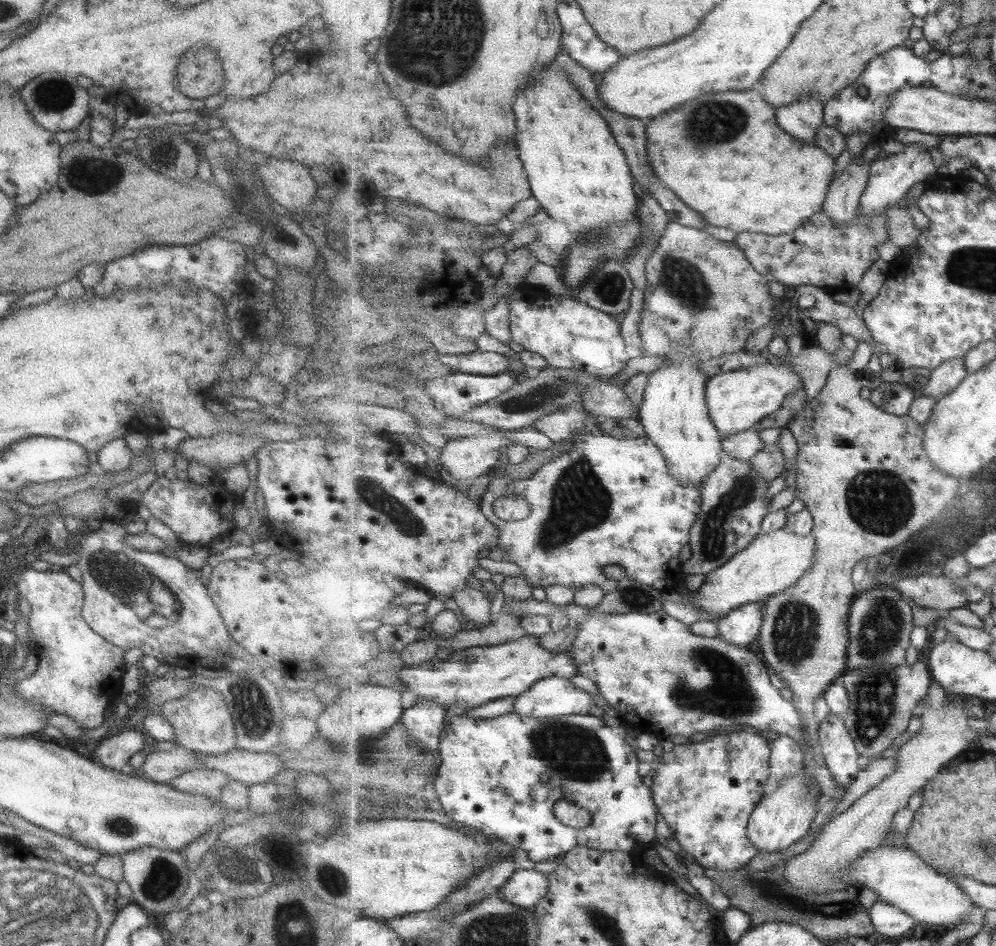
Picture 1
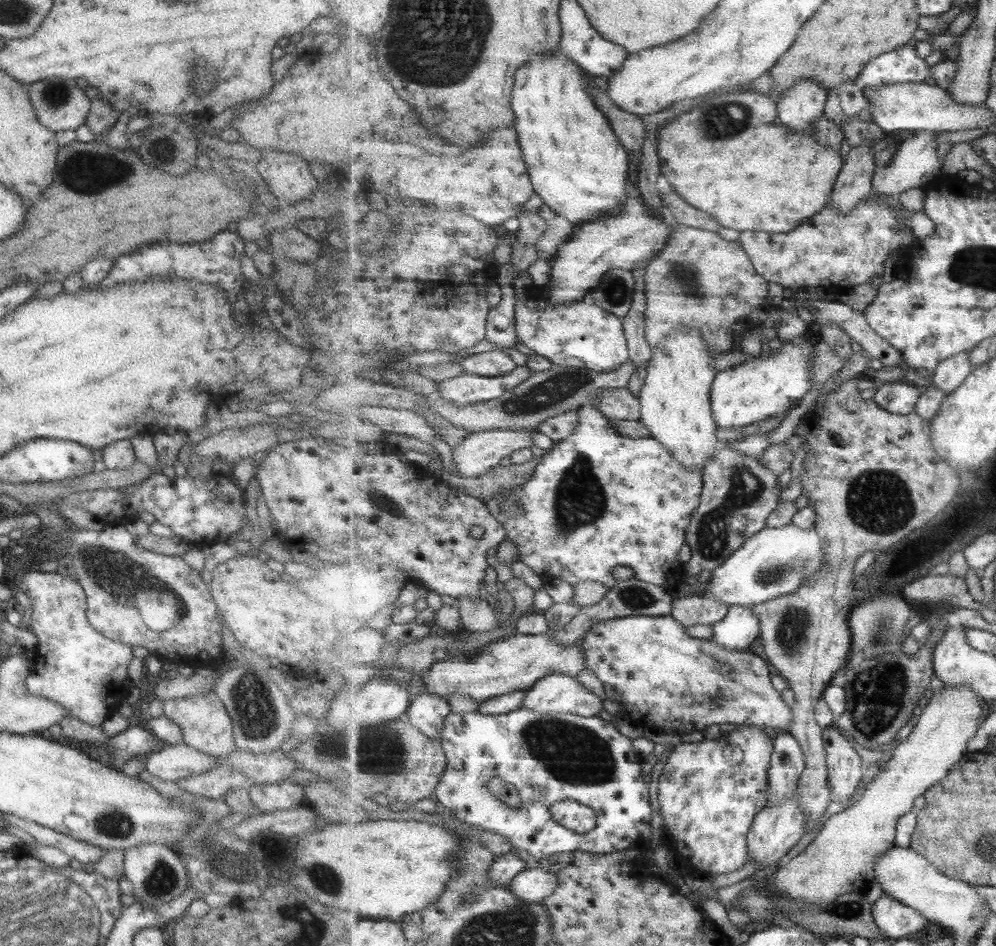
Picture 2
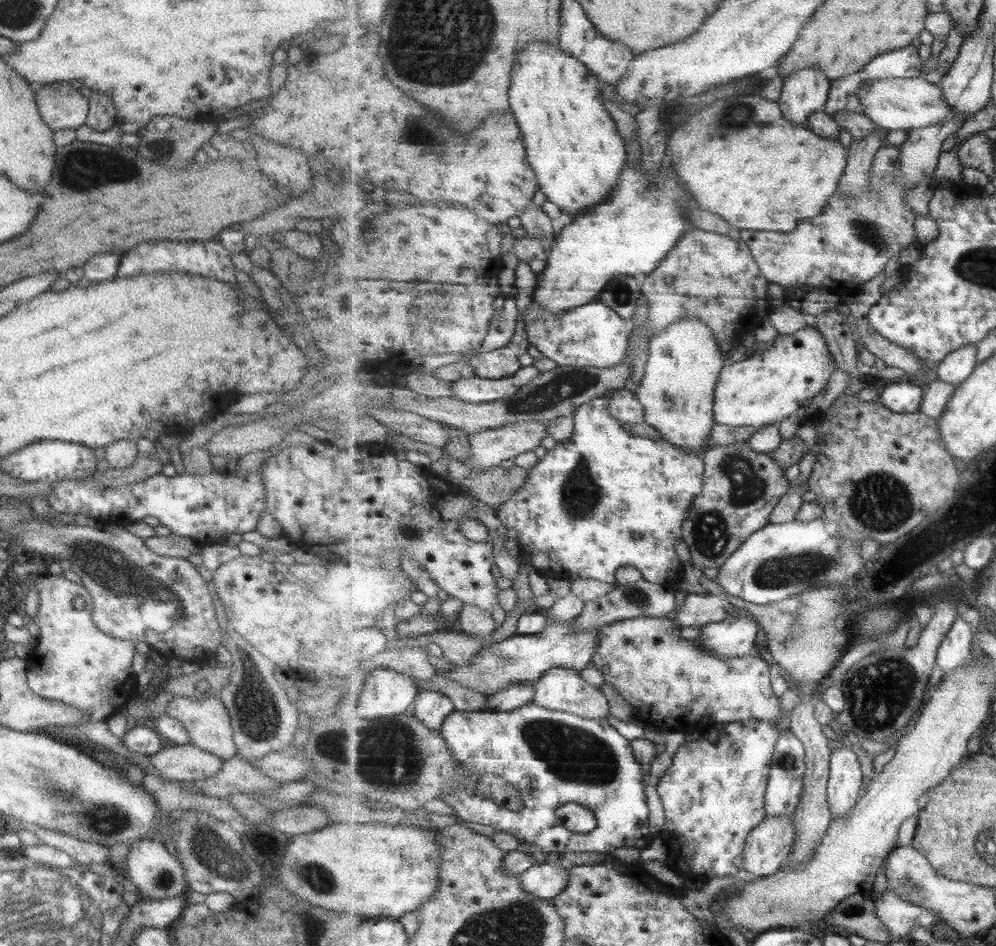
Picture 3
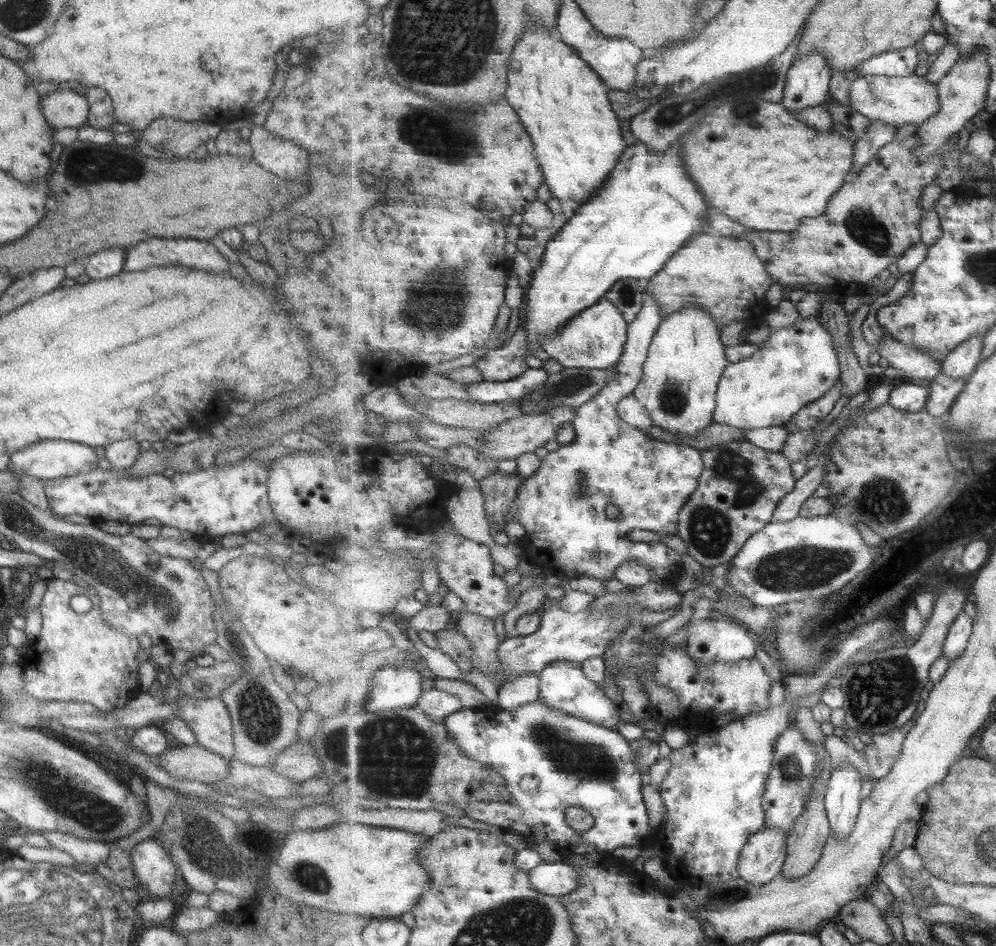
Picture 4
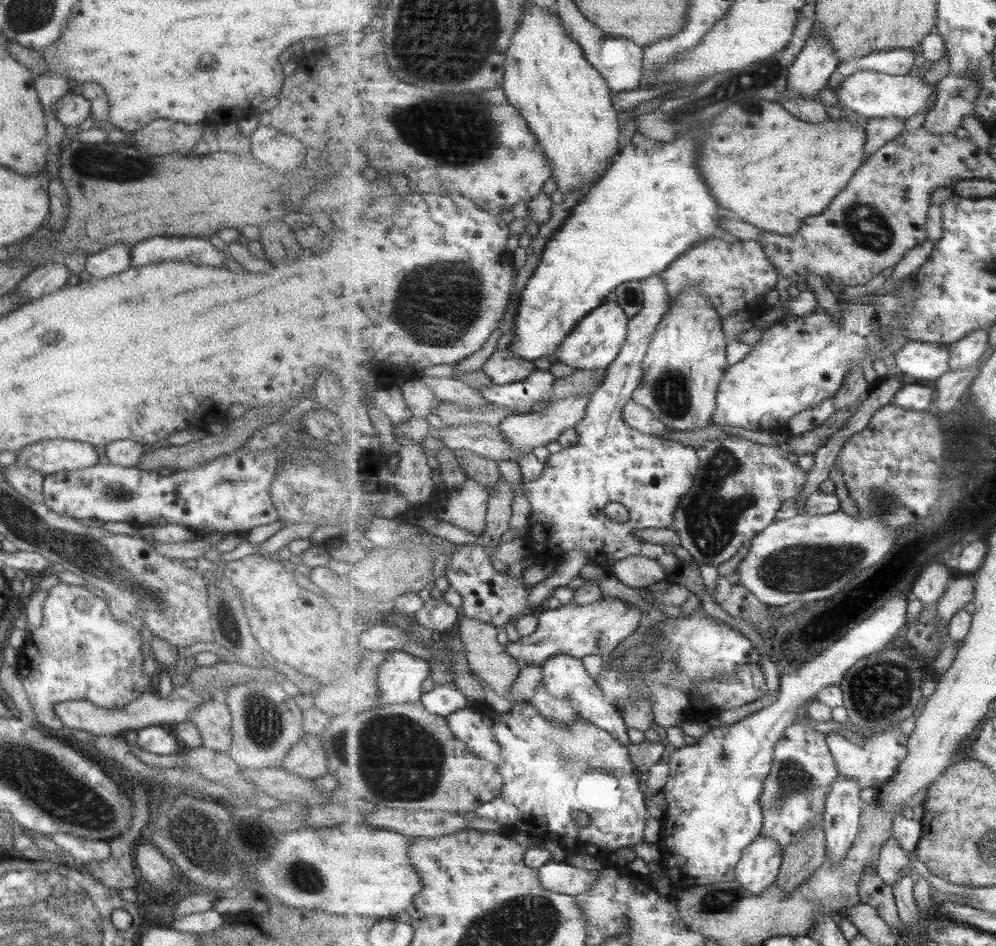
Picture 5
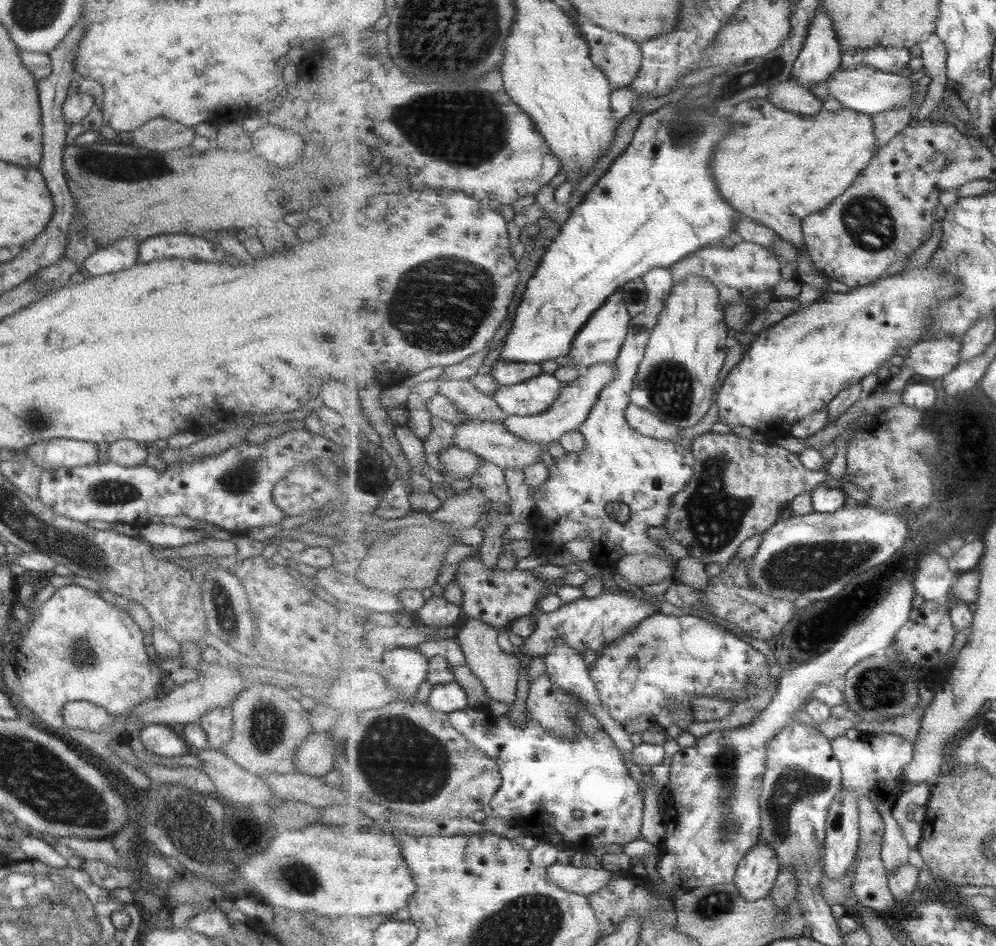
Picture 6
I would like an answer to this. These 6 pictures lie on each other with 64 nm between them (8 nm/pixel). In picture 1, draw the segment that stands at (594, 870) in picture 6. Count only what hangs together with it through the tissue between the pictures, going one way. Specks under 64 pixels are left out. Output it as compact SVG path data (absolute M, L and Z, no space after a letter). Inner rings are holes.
M532 869L515 870L515 874L501 886L507 901L525 909L535 909L539 900L549 894L549 876Z

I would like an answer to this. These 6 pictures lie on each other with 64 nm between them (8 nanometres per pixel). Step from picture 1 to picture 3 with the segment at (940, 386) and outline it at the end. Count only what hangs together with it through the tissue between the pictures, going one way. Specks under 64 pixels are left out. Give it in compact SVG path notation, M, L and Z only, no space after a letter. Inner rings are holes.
M971 344L951 352L935 371L937 378L959 386L973 374L977 363L977 345Z

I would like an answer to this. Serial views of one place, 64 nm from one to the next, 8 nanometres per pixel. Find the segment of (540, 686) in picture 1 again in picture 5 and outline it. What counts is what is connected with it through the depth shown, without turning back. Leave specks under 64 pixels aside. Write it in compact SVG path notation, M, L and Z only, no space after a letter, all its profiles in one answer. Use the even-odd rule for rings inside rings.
M561 654L545 661L542 667L542 682L545 683L547 691L553 697L567 699L573 705L573 709L581 715L582 719L606 729L609 734L613 734L613 738L619 739L623 746L629 747L632 744L631 740L629 740L629 734L627 734L627 726L625 726L622 713L610 703L603 690L599 688L597 681L589 676L587 668L583 666L583 660L571 655Z

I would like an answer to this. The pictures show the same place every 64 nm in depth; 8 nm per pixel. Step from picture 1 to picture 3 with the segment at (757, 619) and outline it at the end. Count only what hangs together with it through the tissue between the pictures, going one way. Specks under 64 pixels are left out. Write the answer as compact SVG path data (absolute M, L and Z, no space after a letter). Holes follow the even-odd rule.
M734 616L722 622L709 623L700 628L700 638L696 641L707 653L719 656L747 656L755 648L757 637L757 622L751 622L745 616Z

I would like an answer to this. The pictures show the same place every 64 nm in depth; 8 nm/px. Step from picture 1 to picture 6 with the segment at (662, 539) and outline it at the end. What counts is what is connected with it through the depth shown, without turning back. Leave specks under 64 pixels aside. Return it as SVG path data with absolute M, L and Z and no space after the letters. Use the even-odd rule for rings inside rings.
M655 268L653 271L647 272L642 279L645 281L647 293L649 293L647 308L636 317L632 317L627 340L625 340L617 358L617 376L613 382L609 382L603 388L589 418L579 427L579 431L585 435L585 441L587 441L585 450L567 452L563 459L557 459L555 465L549 466L551 474L549 481L540 487L539 491L532 490L538 510L531 522L535 526L538 536L552 535L554 540L547 547L566 550L565 546L571 540L575 540L579 536L584 538L589 536L595 542L593 560L603 566L615 565L627 555L639 553L667 555L667 552L657 544L655 538L648 536L647 530L651 527L664 527L667 517L669 517L671 500L688 486L695 473L695 454L693 454L691 446L682 446L677 440L657 440L657 438L644 437L643 433L637 432L629 424L626 417L627 408L632 403L631 391L635 388L637 371L645 358L651 335L674 287L671 268ZM611 502L624 503L630 508L628 521L621 524L607 514L607 506Z

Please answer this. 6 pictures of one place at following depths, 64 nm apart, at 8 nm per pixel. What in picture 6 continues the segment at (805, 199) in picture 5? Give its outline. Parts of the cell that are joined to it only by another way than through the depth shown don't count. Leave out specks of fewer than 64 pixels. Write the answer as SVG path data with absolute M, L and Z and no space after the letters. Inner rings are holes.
M751 98L737 104L735 110L726 116L726 120L730 120L732 130L729 131L727 140L715 148L711 160L711 171L715 175L719 193L739 214L775 229L787 242L801 248L801 260L795 265L800 273L799 283L821 287L822 297L827 297L833 290L828 287L832 283L828 283L805 251L802 222L806 216L825 210L835 199L847 192L871 160L874 160L876 150L880 149L876 146L875 118L845 108L835 112L823 109L820 114L807 118L776 107L767 98Z

